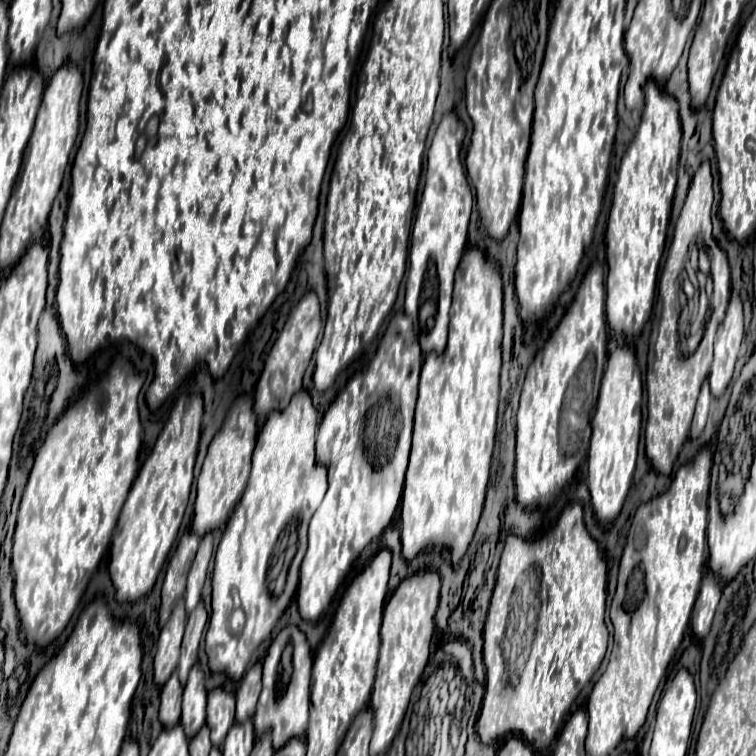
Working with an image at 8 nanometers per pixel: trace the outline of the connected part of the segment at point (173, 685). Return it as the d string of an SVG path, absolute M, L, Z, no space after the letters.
M177 673L167 679L167 683L161 687L161 707L159 707L159 721L171 729L171 725L179 723L179 713L181 713L181 693L183 687L179 683Z

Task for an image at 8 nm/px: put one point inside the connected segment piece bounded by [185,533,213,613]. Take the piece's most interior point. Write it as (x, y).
(198, 572)

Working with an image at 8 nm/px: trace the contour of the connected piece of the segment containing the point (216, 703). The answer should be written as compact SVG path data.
M223 687L209 691L207 695L207 725L211 727L211 741L221 747L227 729L235 723L235 695L225 693Z

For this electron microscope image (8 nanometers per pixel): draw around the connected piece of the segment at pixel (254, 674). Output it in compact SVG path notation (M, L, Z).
M257 661L247 673L243 675L239 689L237 689L237 721L245 721L253 717L255 703L261 693L261 661Z

